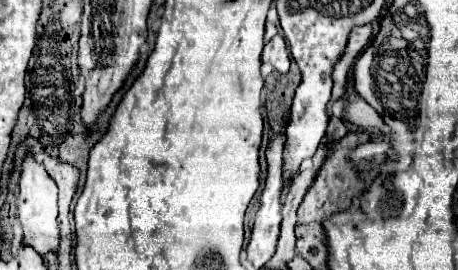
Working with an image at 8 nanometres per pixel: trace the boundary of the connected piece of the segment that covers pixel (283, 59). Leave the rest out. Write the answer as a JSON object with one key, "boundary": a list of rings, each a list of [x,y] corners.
{"boundary":[[[282,35],[272,37],[272,41],[264,47],[262,59],[268,61],[268,63],[270,63],[274,69],[278,69],[280,73],[288,73],[290,53],[288,53],[288,47],[286,47],[286,41],[284,41]]]}

